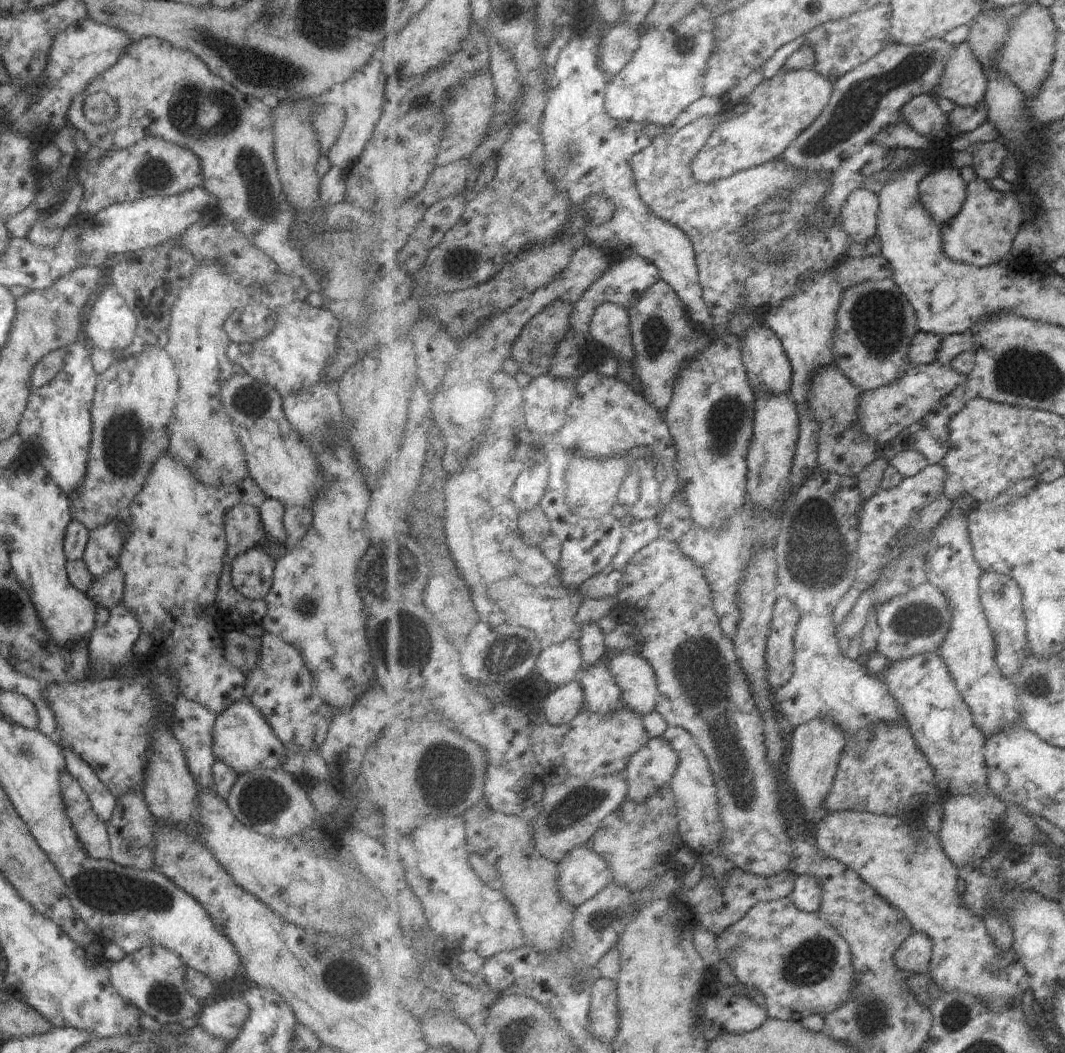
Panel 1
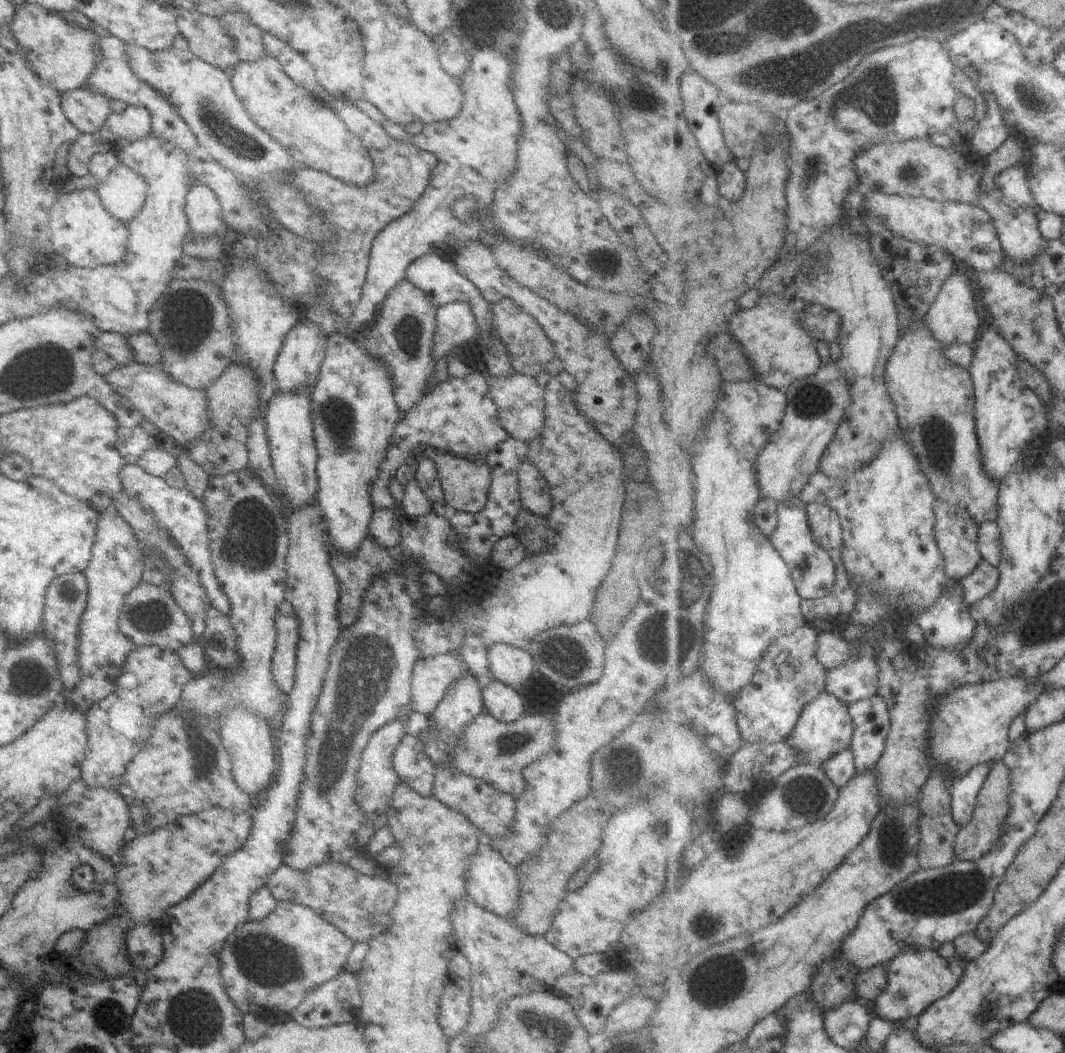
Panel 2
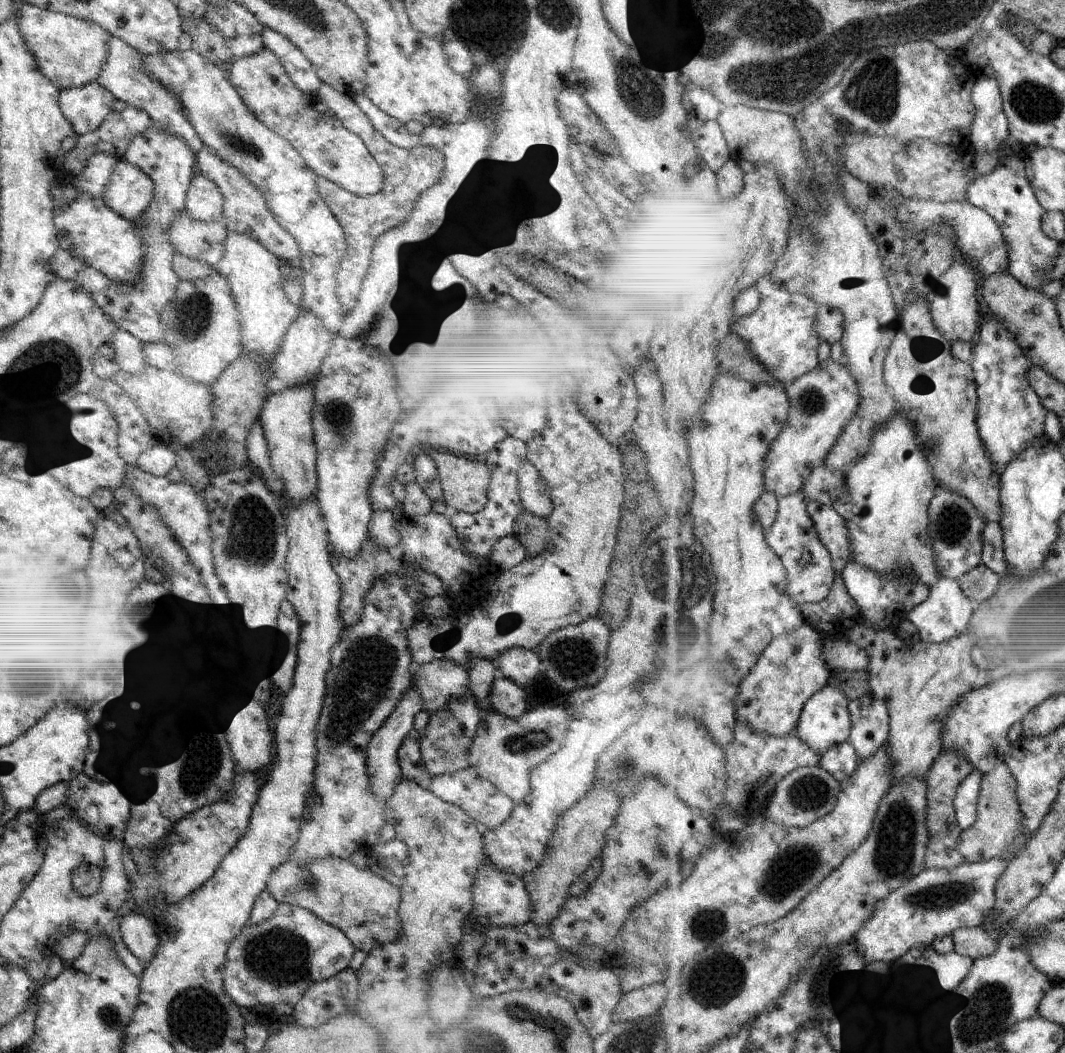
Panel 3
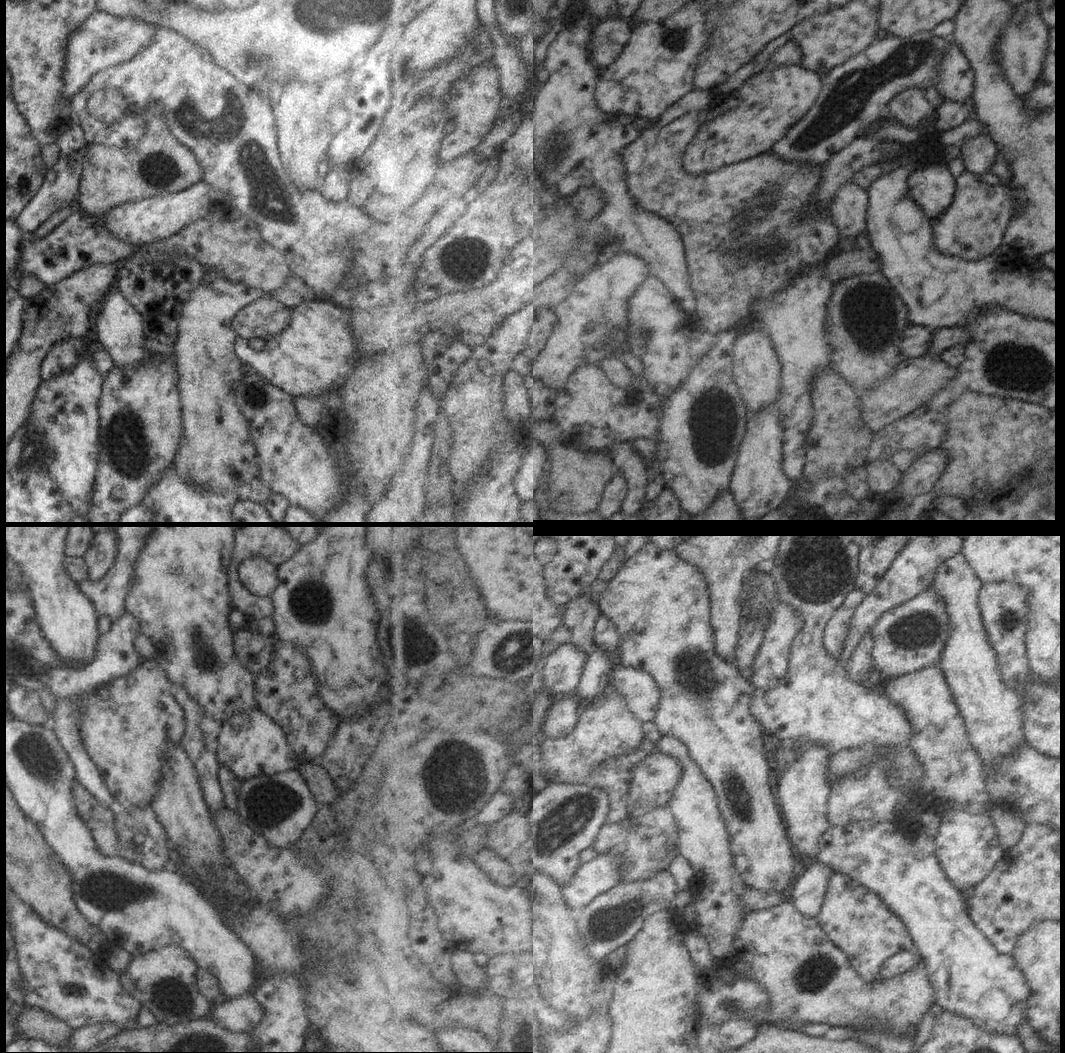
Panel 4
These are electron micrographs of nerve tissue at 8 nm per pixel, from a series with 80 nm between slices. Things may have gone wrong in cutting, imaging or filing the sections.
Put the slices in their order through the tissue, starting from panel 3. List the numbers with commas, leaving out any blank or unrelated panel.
3, 2, 1, 4

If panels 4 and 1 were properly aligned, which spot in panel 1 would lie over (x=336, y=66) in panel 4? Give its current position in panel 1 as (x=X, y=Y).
(x=331, y=71)

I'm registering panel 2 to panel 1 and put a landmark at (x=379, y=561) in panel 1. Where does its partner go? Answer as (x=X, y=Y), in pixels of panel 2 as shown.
(x=685, y=561)

